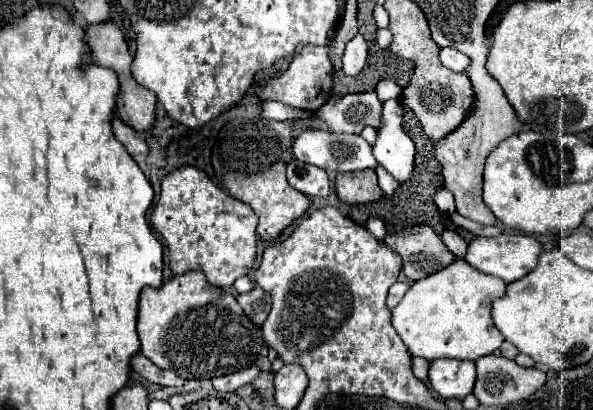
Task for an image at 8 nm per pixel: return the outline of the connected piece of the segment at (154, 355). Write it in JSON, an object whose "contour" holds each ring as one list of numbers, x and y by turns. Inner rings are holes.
{"contour":[[200,271,174,275,170,281,162,283,160,289,144,287,138,301,138,337,140,353,144,351,154,365,176,371,176,375,184,375,184,379,214,379,240,371,240,367,252,365,266,345,260,337,260,327,244,315,238,301,230,293,210,285]]}

